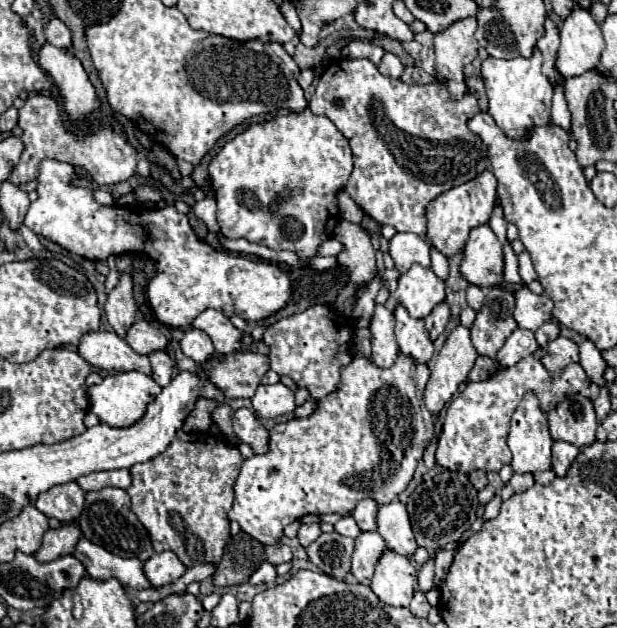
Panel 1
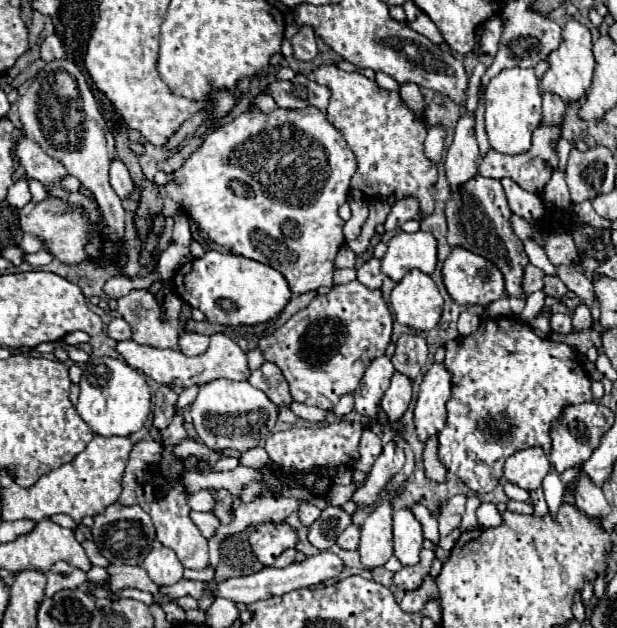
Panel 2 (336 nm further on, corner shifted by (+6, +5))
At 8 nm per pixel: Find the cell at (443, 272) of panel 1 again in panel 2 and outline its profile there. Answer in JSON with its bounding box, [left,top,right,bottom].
[310,65,438,217]

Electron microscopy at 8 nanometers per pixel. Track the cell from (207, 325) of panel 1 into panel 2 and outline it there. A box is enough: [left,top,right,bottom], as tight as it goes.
[118,333,250,387]

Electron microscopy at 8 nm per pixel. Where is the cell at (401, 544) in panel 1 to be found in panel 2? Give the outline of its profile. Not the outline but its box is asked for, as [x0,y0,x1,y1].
[394,509,422,565]

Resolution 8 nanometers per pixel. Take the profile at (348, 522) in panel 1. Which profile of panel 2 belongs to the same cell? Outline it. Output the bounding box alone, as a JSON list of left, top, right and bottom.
[336,525,360,549]

